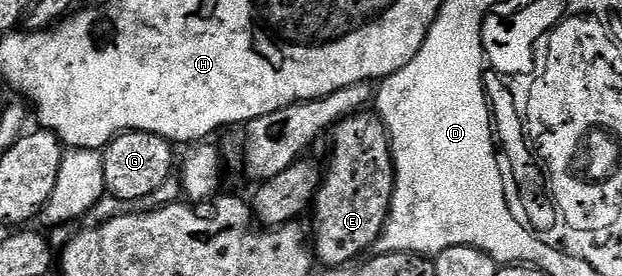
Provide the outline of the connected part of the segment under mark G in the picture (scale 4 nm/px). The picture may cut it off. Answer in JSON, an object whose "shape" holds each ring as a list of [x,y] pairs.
{"shape":[[[126,132],[122,136],[117,136],[112,143],[107,144],[102,152],[104,166],[104,182],[106,183],[106,192],[113,196],[116,200],[123,202],[140,202],[148,194],[152,194],[156,190],[160,190],[160,186],[164,186],[166,180],[171,179],[173,170],[176,168],[176,160],[174,164],[174,152],[170,141],[160,138],[156,134],[148,134],[147,132]]]}

